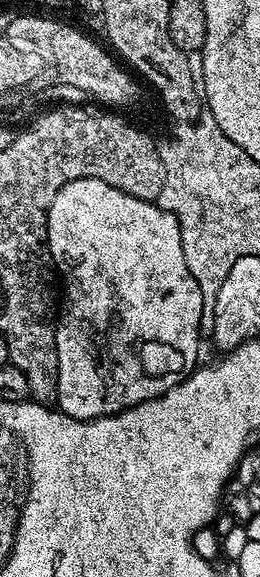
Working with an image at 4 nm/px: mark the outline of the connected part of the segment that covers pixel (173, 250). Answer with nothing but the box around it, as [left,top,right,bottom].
[46,179,202,421]

